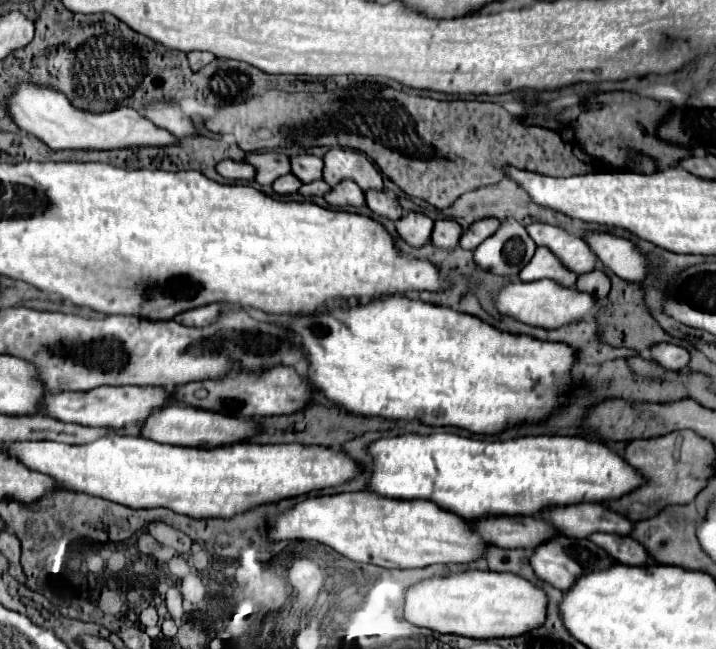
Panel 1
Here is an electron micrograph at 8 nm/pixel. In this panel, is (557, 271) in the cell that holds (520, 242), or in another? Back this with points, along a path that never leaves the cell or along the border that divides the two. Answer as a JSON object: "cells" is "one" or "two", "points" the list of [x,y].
{"cells":"two","points":[[519,280],[519,273],[531,261],[531,258],[533,258],[533,256],[535,255],[536,249],[538,247]]}

